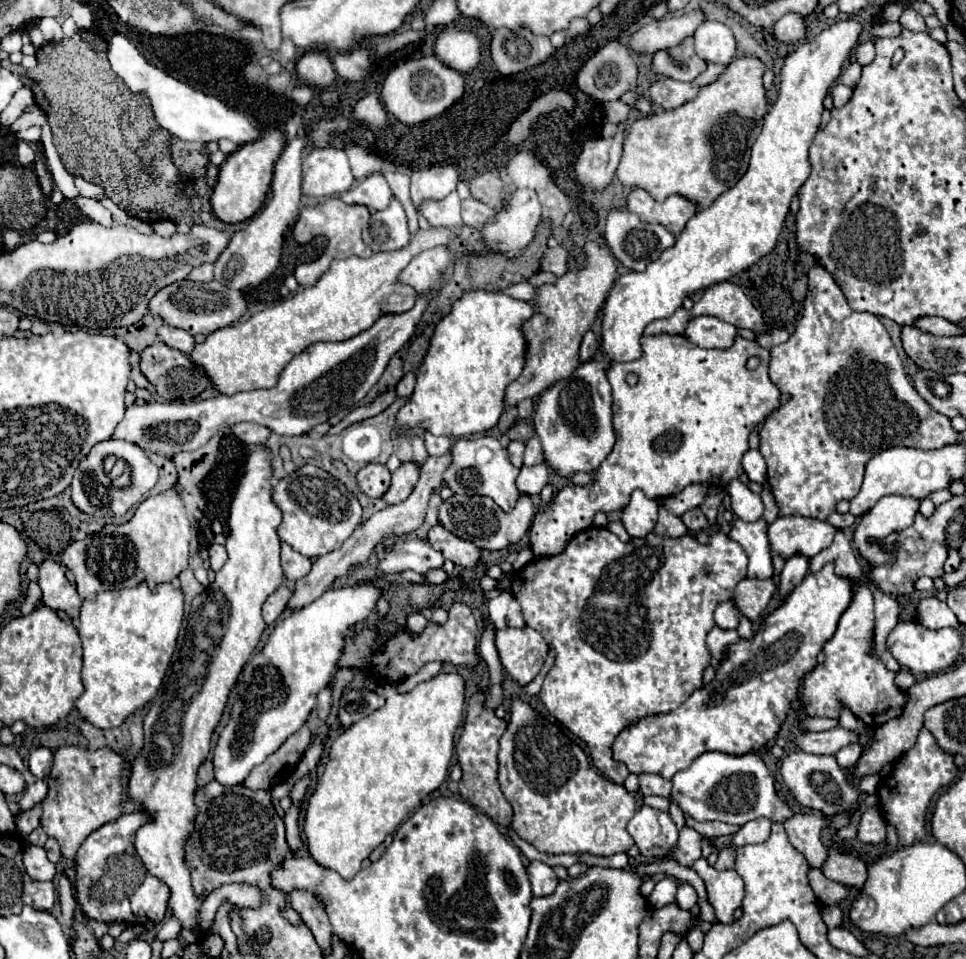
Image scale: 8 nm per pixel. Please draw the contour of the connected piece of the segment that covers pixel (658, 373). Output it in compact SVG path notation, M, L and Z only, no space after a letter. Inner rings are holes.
M642 335L640 339L642 355L640 359L618 363L610 361L606 377L612 385L612 411L614 411L614 433L616 445L610 451L608 459L600 465L594 473L592 493L590 487L570 485L564 487L554 501L546 503L534 517L530 529L530 545L536 557L554 557L564 551L568 541L592 527L594 513L598 511L618 511L622 509L632 491L640 489L648 499L668 497L680 493L684 487L694 483L710 483L712 479L720 477L724 485L732 479L738 479L742 469L742 455L748 451L748 435L780 405L780 391L768 377L768 363L770 351L762 349L758 343L752 343L744 337L736 337L732 349L702 349L688 341L684 335ZM750 355L758 355L760 365L756 369L748 369L746 361ZM628 371L638 375L638 383L630 387L626 383Z

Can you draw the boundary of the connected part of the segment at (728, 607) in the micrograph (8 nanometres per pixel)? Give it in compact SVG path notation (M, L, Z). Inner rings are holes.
M732 599L720 603L714 611L714 621L720 629L736 629L740 623L740 617L742 617L742 613L738 611L738 607L734 605Z

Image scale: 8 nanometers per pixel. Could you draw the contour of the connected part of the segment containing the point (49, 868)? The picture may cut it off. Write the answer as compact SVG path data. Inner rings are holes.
M28 847L24 853L24 865L26 865L28 875L36 881L50 881L58 875L58 869L46 857L44 847Z

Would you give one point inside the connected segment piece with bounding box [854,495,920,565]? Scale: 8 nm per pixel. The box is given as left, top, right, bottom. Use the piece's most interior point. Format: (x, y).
(892, 513)

